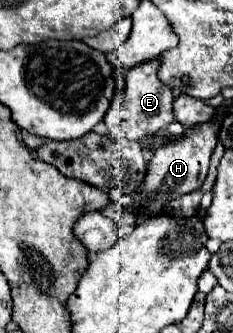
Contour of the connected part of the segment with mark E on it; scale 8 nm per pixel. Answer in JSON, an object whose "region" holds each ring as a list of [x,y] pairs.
{"region":[[[152,60],[148,64],[140,64],[136,68],[132,68],[132,72],[126,74],[126,84],[120,90],[120,108],[110,108],[110,112],[104,118],[104,124],[108,128],[108,132],[114,138],[126,138],[126,140],[140,140],[144,136],[150,136],[158,130],[162,130],[164,126],[168,126],[170,122],[174,122],[174,112],[172,112],[172,90],[168,90],[168,86],[164,86],[158,78],[158,66],[160,60]]]}

